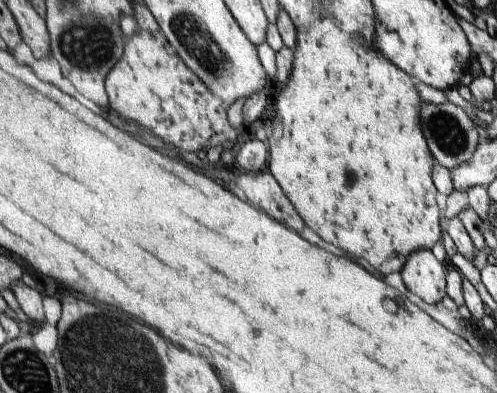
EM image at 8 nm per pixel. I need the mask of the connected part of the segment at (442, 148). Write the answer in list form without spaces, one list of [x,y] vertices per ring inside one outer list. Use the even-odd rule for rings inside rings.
[[[450,101],[439,105],[422,102],[420,105],[420,128],[426,138],[428,148],[436,162],[448,170],[458,168],[460,164],[466,164],[472,160],[480,144],[475,125],[461,107]]]

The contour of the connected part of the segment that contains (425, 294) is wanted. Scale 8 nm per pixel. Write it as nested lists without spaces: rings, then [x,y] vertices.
[[[416,250],[407,257],[404,267],[401,269],[401,276],[408,288],[409,293],[415,294],[420,300],[424,300],[426,304],[436,304],[442,301],[446,296],[446,275],[447,270],[431,250]]]

